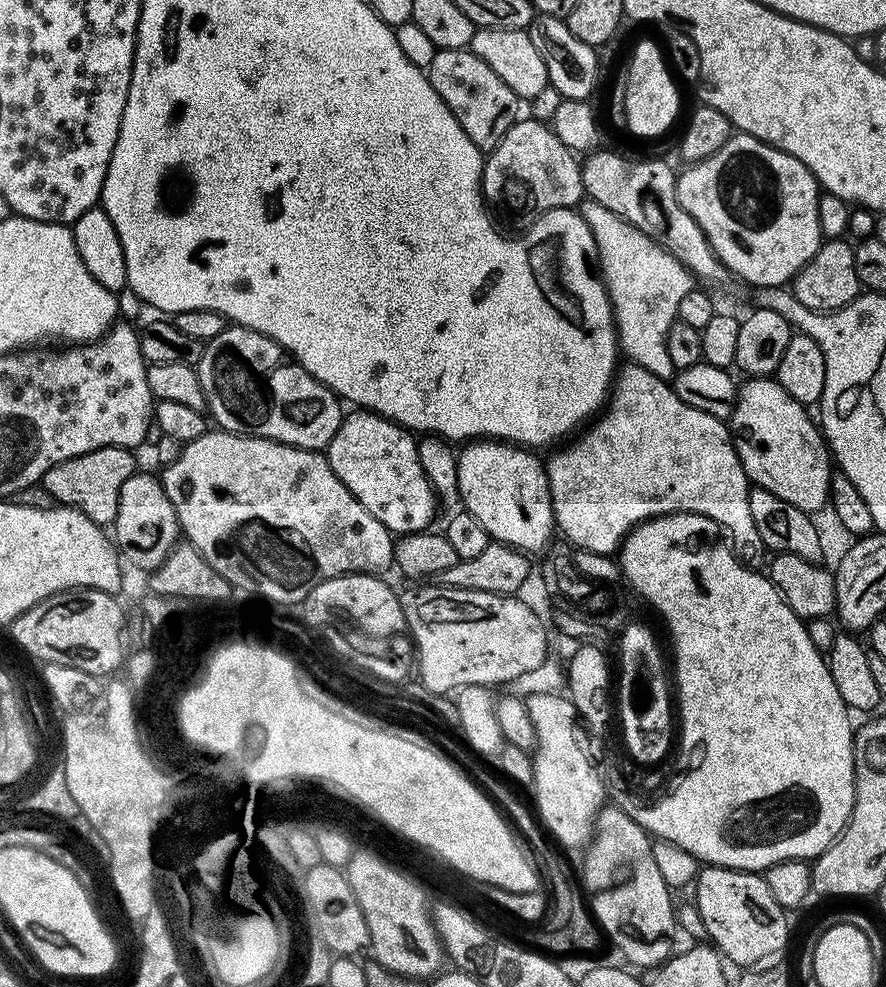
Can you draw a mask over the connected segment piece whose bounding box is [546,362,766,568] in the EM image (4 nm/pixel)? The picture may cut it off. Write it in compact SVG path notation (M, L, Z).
M637 364L625 365L614 377L603 411L579 435L569 439L561 452L547 457L552 509L556 528L564 531L563 539L596 556L608 556L611 552L613 555L636 525L654 516L669 516L671 512L693 512L711 518L727 535L732 535L733 549L743 563L761 567L766 549L750 514L750 481L725 421L682 401L668 380L660 380Z

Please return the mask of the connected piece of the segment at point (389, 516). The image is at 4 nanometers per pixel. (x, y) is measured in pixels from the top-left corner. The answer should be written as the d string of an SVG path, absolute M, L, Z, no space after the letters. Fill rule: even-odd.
M352 410L352 413L345 415L340 421L334 438L328 444L326 455L328 464L334 470L334 474L366 506L378 522L382 522L393 534L405 534L425 531L428 524L436 516L438 507L437 495L432 491L431 483L427 480L422 470L416 453L417 437L407 428L397 424L395 420L388 420L378 412L367 410Z

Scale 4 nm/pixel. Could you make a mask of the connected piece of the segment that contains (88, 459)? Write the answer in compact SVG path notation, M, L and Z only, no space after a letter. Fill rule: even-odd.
M106 446L78 454L58 466L54 466L42 478L42 485L53 496L57 505L76 508L101 526L110 526L118 514L118 498L126 478L136 475L138 465L131 451L118 446Z

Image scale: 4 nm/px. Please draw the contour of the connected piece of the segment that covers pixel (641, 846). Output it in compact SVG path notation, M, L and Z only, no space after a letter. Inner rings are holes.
M602 807L595 818L594 835L586 848L588 857L584 860L585 885L583 884L583 887L590 897L595 919L607 939L609 936L632 963L638 966L653 966L654 968L666 962L674 952L674 949L671 948L672 938L676 930L672 904L673 893L662 878L662 873L658 871L657 864L654 863L653 841L650 839L649 833L645 832L642 826L638 826L636 818L629 815L624 808L613 807Z

